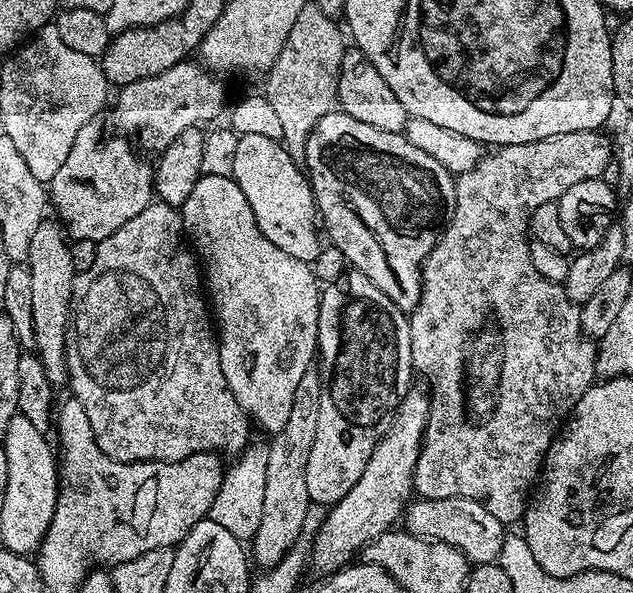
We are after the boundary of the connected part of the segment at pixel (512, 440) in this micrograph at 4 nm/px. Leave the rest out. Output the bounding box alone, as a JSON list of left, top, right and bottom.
[408,129,615,527]

